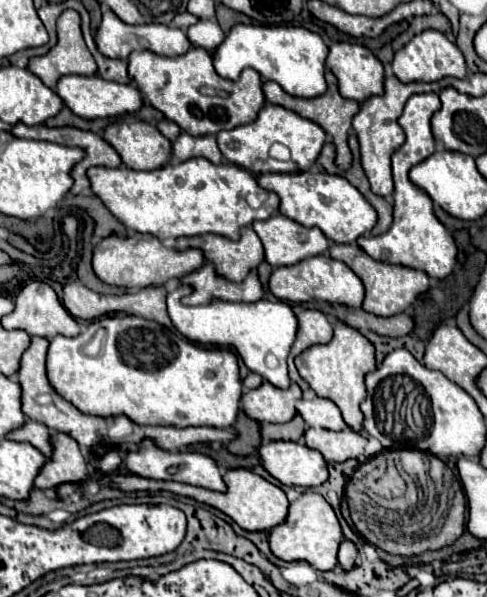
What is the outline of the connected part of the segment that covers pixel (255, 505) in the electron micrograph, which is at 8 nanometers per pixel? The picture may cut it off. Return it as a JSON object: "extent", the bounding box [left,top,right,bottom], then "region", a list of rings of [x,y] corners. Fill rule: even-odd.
{"extent":[99,469,289,531],"region":[[[229,469],[225,473],[225,485],[227,491],[225,493],[213,493],[209,489],[201,489],[201,487],[193,487],[193,485],[181,485],[177,481],[153,481],[153,479],[145,479],[145,477],[137,477],[135,473],[113,473],[113,475],[101,475],[99,479],[101,487],[111,487],[111,489],[119,489],[123,492],[131,491],[171,491],[175,495],[181,497],[189,497],[195,499],[199,503],[207,503],[219,511],[223,511],[225,515],[229,515],[241,529],[247,531],[269,531],[275,525],[283,523],[287,517],[287,507],[289,501],[283,493],[283,489],[279,489],[277,485],[265,481],[263,477],[255,475],[249,469]]]}

